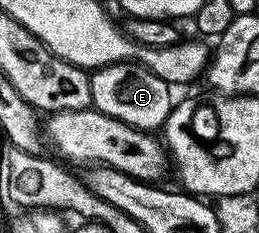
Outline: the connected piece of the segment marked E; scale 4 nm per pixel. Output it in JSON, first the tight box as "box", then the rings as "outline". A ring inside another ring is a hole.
{"box":[90,61,172,133],"outline":[[[133,61],[97,68],[90,76],[90,84],[93,110],[104,113],[116,121],[124,121],[136,129],[154,133],[169,117],[172,108],[171,84],[165,83],[163,79],[156,77],[156,73],[138,66]]]}

